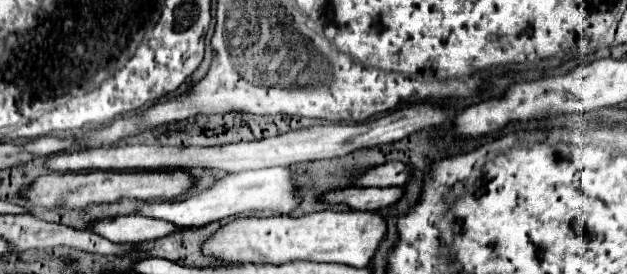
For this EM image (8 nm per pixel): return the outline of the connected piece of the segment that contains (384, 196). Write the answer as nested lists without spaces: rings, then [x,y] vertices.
[[[350,187],[350,189],[326,193],[324,201],[346,203],[346,205],[350,205],[350,209],[358,209],[358,211],[376,211],[376,209],[384,209],[384,207],[398,203],[402,199],[402,195],[404,195],[402,187],[386,187],[386,189]]]

